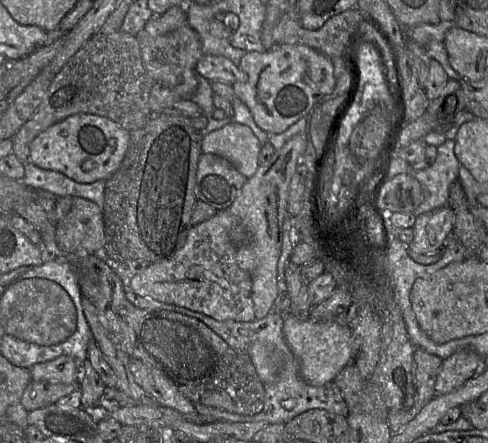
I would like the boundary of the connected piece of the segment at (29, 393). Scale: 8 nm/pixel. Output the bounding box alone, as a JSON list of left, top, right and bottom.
[20,380,80,411]

